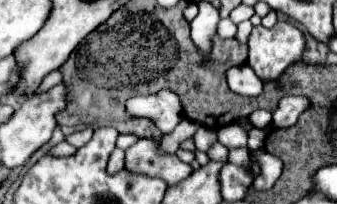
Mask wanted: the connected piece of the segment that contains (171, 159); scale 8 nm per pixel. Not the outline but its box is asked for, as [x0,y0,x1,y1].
[126,138,192,186]

